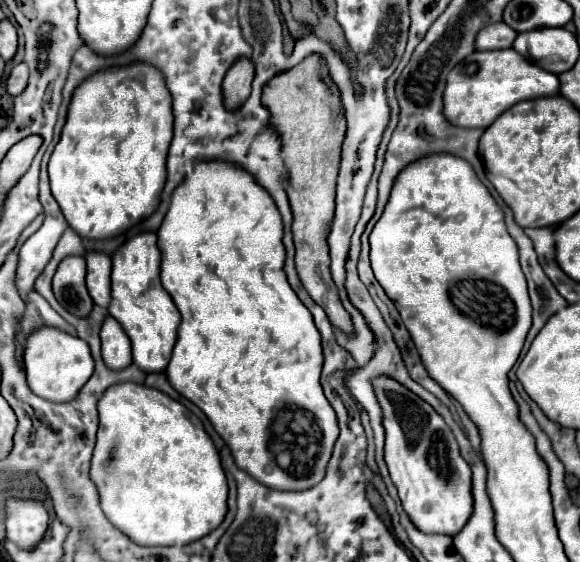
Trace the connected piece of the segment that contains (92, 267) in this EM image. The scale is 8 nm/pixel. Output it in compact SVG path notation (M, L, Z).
M86 253L86 263L88 263L88 275L86 275L86 287L90 297L94 299L96 305L108 307L110 303L110 271L112 271L112 261L104 253Z

